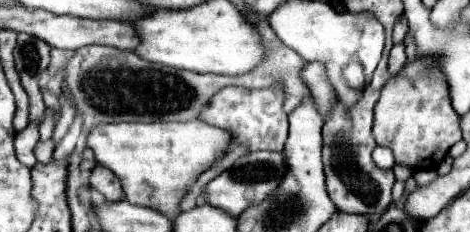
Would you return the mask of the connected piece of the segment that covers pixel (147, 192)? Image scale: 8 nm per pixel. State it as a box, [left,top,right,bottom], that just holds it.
[87,120,231,216]

